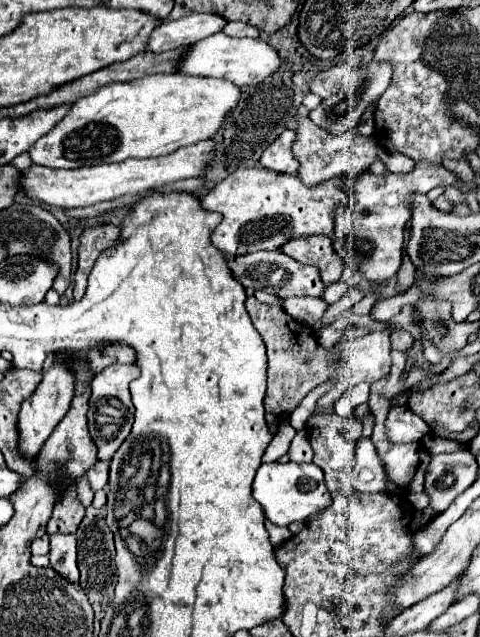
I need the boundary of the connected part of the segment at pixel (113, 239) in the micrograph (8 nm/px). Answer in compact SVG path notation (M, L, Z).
M100 225L92 229L84 229L80 237L80 249L78 249L78 271L74 277L74 301L78 301L86 291L88 275L102 251L106 247L114 247L120 243L120 229L114 225Z

